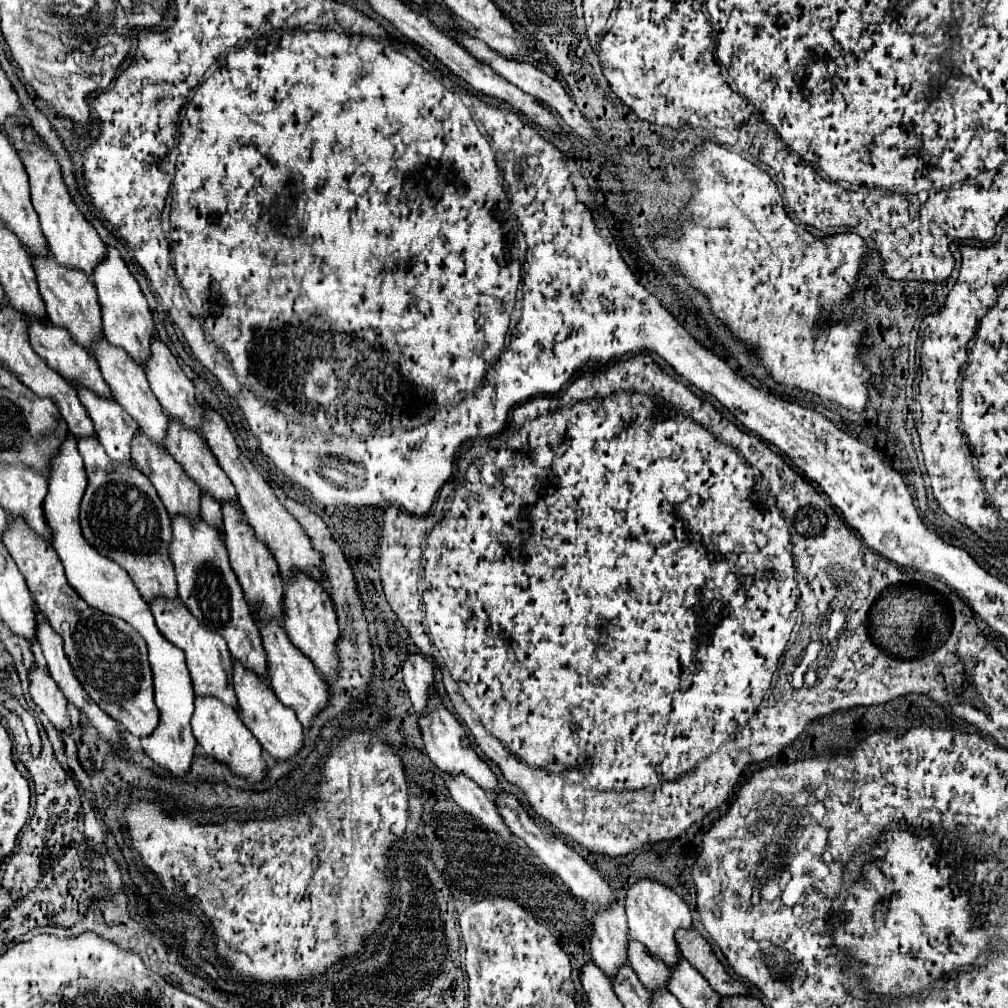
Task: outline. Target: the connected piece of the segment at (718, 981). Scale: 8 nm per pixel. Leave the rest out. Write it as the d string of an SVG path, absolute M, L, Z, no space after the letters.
M678 931L678 945L682 951L682 957L694 965L710 983L714 991L718 991L722 997L736 997L736 995L750 995L750 989L746 983L736 981L728 975L726 967L716 959L710 945L698 931Z

